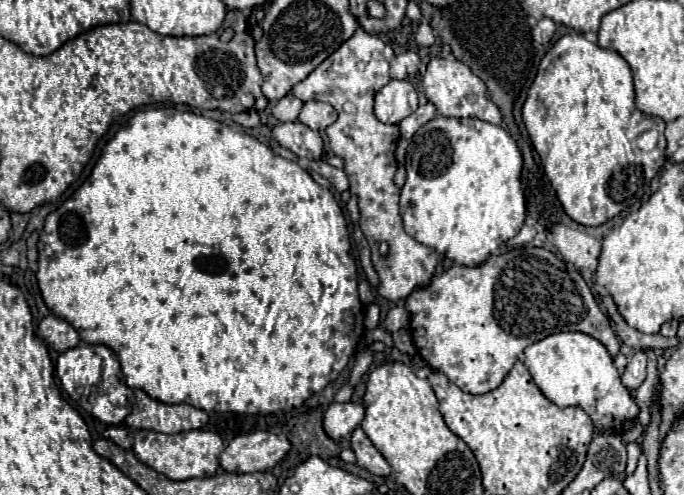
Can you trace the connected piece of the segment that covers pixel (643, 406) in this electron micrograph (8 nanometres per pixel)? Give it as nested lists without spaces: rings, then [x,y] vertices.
[[[650,349],[645,353],[648,356],[647,377],[635,394],[636,403],[640,408],[637,420],[642,425],[647,425],[650,422],[650,405],[658,383],[657,357]]]

